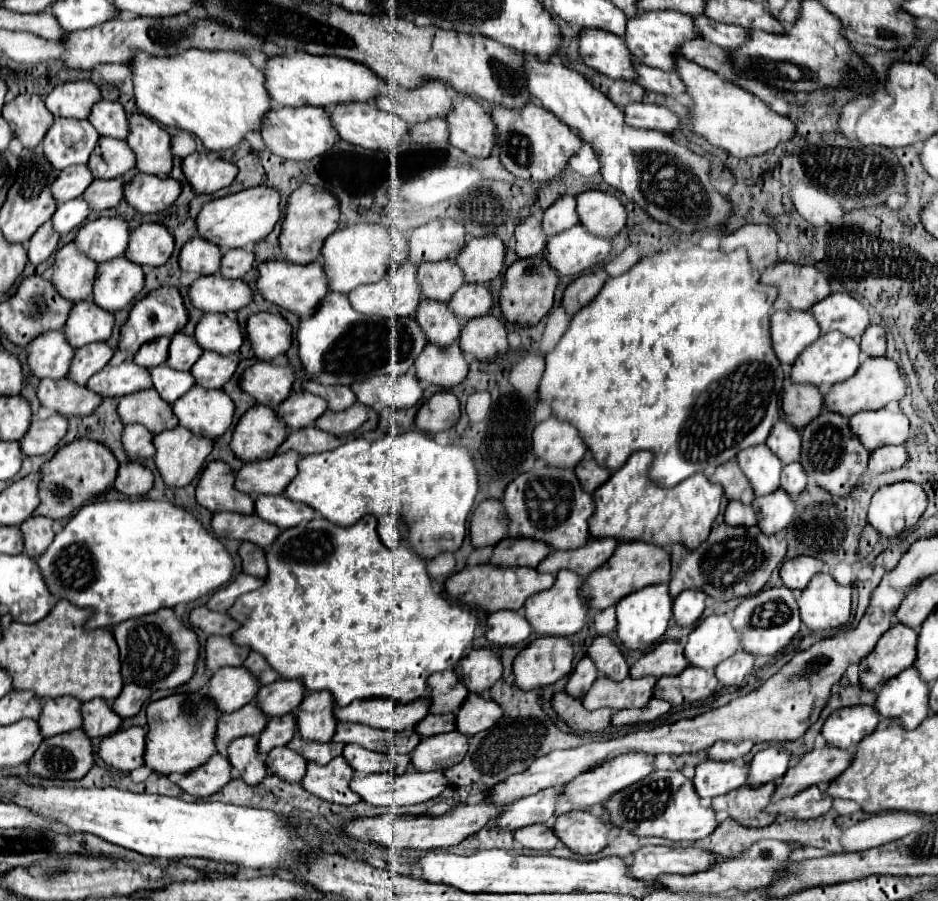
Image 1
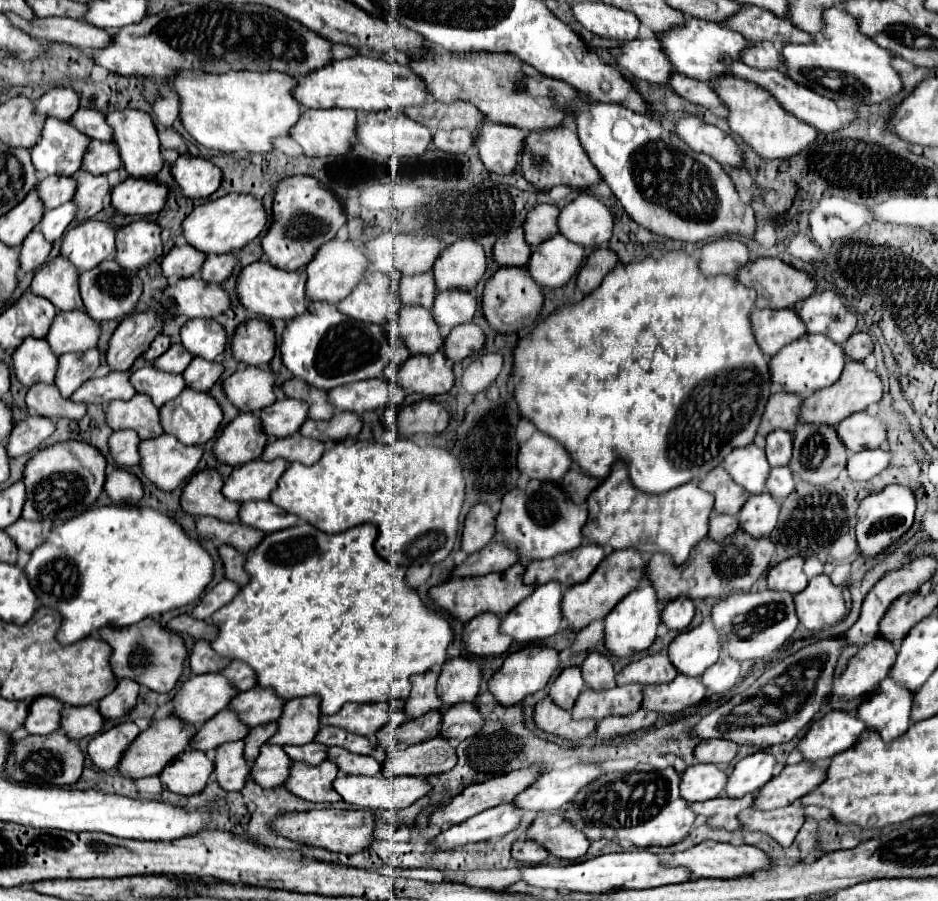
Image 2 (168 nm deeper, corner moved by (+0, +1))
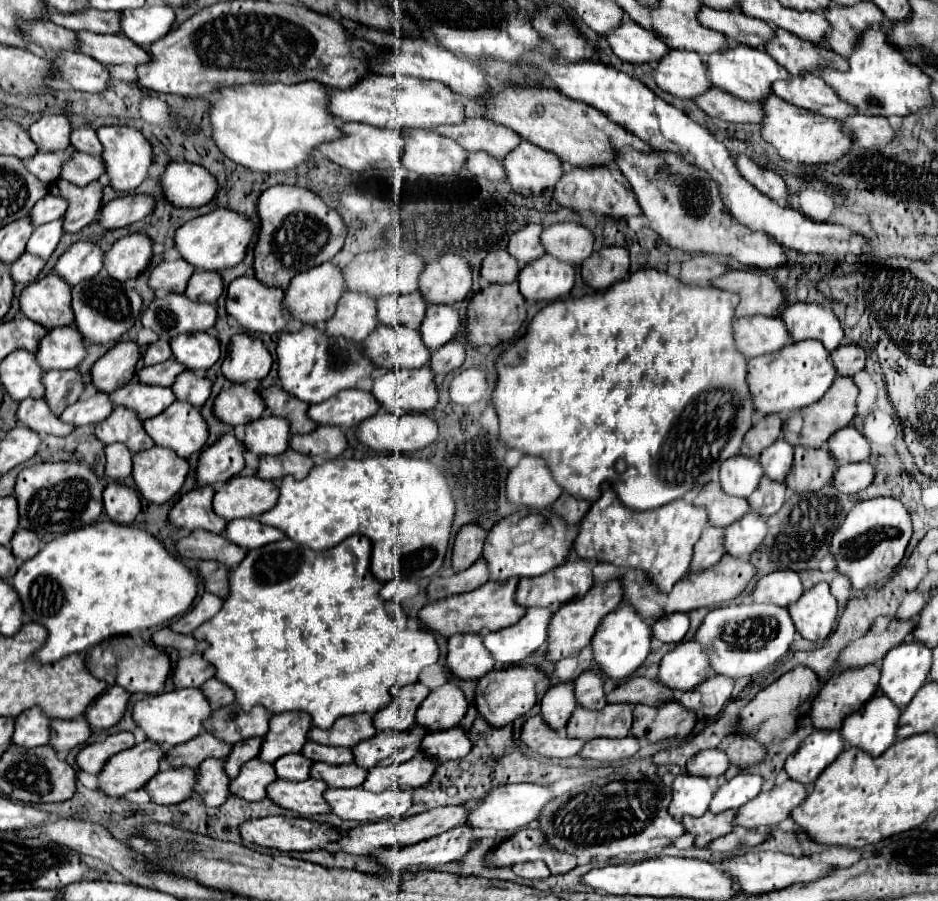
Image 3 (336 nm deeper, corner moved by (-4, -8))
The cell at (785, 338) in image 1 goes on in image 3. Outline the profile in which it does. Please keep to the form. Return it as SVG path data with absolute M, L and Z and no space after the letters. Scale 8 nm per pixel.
M741 317L733 323L735 347L745 359L779 351L789 343L789 333L779 317Z

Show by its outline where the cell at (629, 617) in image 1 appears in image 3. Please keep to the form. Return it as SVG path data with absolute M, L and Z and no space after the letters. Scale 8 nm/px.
M619 605L615 611L605 615L591 639L595 663L609 679L615 681L629 679L641 667L641 663L649 655L651 649L649 645L651 645L651 627L643 619L639 619L639 615L635 615L635 611L631 611L631 607L627 605Z

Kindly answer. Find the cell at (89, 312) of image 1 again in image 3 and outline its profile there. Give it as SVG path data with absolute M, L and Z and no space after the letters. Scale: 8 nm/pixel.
M75 327L51 329L41 341L35 359L43 371L75 369L85 357L85 343Z

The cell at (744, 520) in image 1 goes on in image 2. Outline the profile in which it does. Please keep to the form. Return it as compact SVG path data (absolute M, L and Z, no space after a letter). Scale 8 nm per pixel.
M715 514L709 522L709 536L713 538L725 538L727 534L733 534L739 528L737 516L729 514Z

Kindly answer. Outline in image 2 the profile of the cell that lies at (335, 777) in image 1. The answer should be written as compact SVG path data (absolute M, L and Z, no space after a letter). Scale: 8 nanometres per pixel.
M325 760L319 766L293 762L285 788L309 802L339 802L341 796L333 790L337 772L339 768L331 760Z

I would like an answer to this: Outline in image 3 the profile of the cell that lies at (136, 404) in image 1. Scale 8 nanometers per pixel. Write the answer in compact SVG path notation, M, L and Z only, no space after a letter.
M115 407L115 411L95 427L95 437L105 445L123 443L133 453L153 447L151 437L143 431L141 419L125 407Z

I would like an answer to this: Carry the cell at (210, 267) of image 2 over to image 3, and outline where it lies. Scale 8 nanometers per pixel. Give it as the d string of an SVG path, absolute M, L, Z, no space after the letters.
M195 271L185 289L185 295L191 301L201 301L201 303L215 303L221 293L223 293L221 275L211 273L211 271L207 271L207 273Z

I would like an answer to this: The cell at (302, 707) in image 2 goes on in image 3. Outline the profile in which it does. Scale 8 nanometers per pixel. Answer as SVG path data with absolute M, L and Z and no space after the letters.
M303 711L279 713L269 719L269 731L263 737L259 759L265 763L275 763L281 755L299 753L307 741L307 731L311 729L311 717Z

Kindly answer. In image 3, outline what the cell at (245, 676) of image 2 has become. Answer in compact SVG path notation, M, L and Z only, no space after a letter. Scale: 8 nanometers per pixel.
M209 679L207 683L203 683L201 691L213 709L219 709L219 707L233 703L233 691L225 683L219 683L217 679Z

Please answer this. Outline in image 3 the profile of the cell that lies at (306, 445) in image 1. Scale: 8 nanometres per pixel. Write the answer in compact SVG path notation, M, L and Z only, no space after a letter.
M287 449L283 455L261 457L257 475L259 475L259 479L267 479L267 481L281 479L285 475L291 475L295 479L303 479L307 475L307 471L311 471L311 469L313 469L311 457Z

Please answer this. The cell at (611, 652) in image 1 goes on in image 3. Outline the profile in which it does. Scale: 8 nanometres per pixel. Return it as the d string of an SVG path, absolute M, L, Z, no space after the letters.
M585 671L575 679L575 701L585 709L603 709L607 705L603 693L603 681L593 673Z

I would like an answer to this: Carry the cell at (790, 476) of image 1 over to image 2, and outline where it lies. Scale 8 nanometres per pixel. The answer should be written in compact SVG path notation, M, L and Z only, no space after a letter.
M779 466L771 470L771 478L767 480L767 490L775 494L775 498L779 500L787 498L793 492L793 488L795 488L795 482L793 482L793 472L789 466Z

